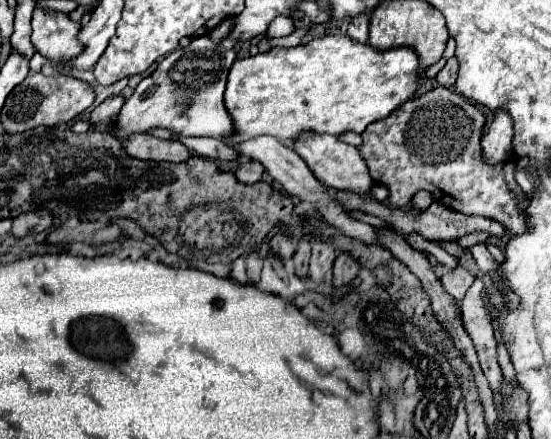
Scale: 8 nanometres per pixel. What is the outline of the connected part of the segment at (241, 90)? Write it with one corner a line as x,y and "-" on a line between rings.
324,36
294,48
276,46
270,52
236,60
228,72
224,92
224,106
234,124
232,142
240,144
262,134
274,136
286,144
294,142
294,138
298,138
302,132
332,136
340,136
344,132
362,134
368,124
386,118
392,110
418,92
424,76
418,74
416,68
418,56
414,56
414,50
410,48
378,52
366,44
350,40
348,36

